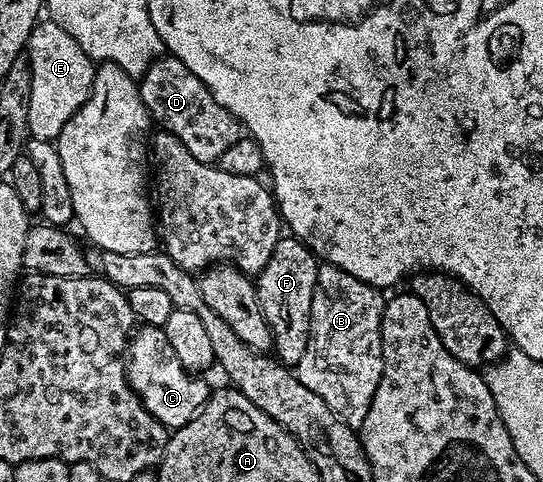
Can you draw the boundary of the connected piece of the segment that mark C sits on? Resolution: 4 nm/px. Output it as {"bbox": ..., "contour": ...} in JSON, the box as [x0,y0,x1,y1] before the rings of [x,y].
{"bbox":[127,326,209,429],"contour":[[[140,326],[134,332],[133,338],[129,344],[129,354],[127,361],[127,379],[131,382],[131,387],[139,395],[139,400],[149,409],[157,421],[161,421],[163,426],[168,429],[174,429],[185,425],[201,410],[207,403],[209,386],[207,387],[206,378],[198,374],[189,372],[181,361],[177,361],[177,353],[173,353],[173,345],[169,345],[169,337],[165,337],[162,327],[144,327]]]}

